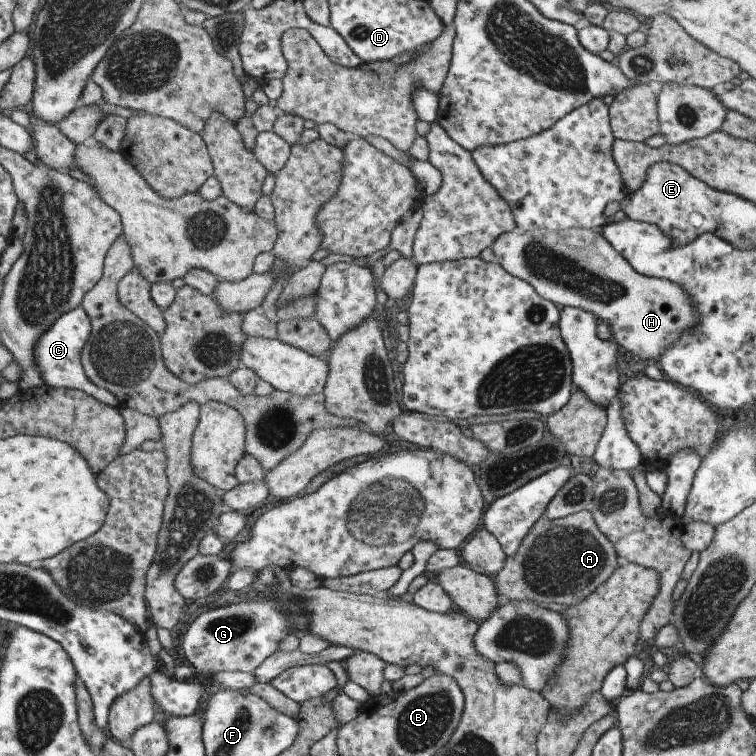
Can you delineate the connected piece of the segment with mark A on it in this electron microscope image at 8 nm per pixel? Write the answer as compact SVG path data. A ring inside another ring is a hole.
M589 510L579 511L560 519L549 520L541 516L522 538L517 552L512 557L504 557L501 570L498 570L491 578L494 581L496 594L501 594L510 601L531 601L536 604L558 604L568 607L577 604L595 591L611 576L620 561L611 542L599 532Z

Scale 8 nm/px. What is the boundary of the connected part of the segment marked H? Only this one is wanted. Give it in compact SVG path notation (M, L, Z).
M513 227L500 234L490 244L494 260L515 278L524 280L539 296L550 300L555 306L573 306L595 314L608 321L612 338L620 348L640 359L659 360L663 351L677 342L686 331L699 323L699 313L694 300L677 283L636 273L629 263L593 229L570 228L547 231L531 228L529 231Z

